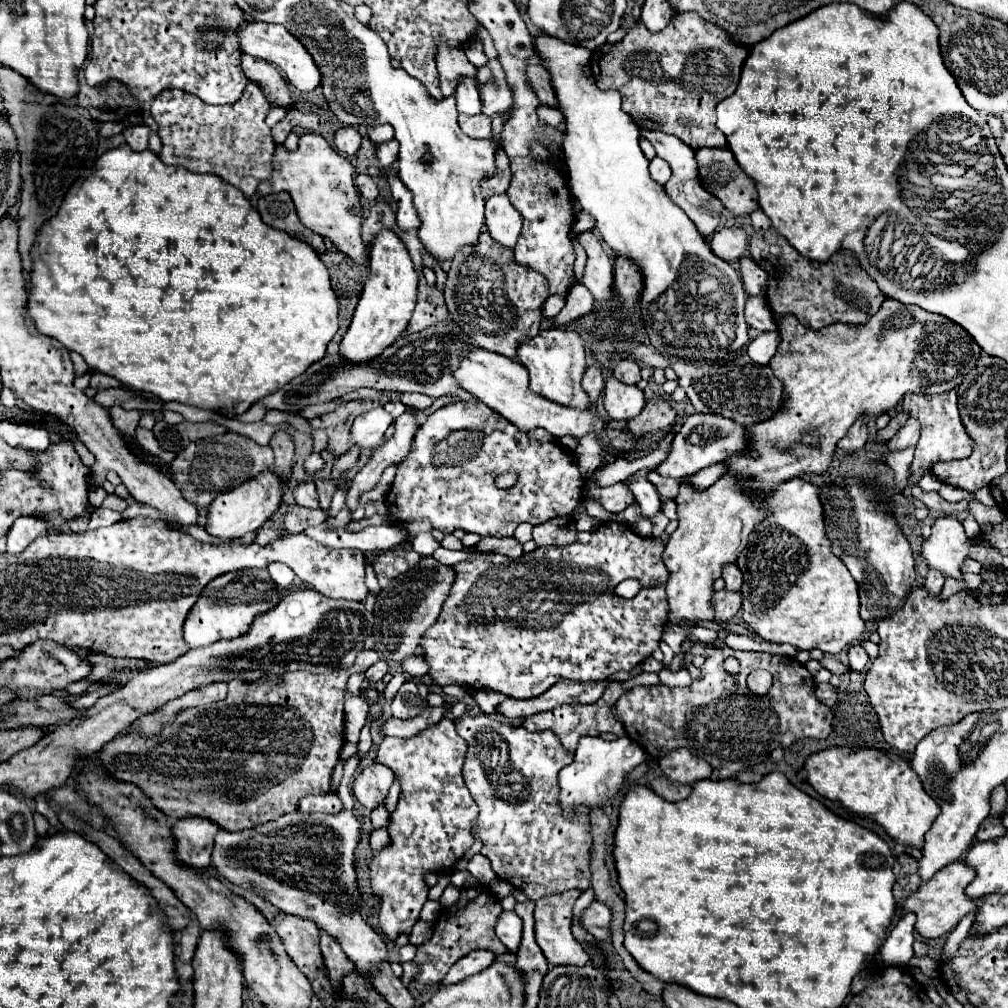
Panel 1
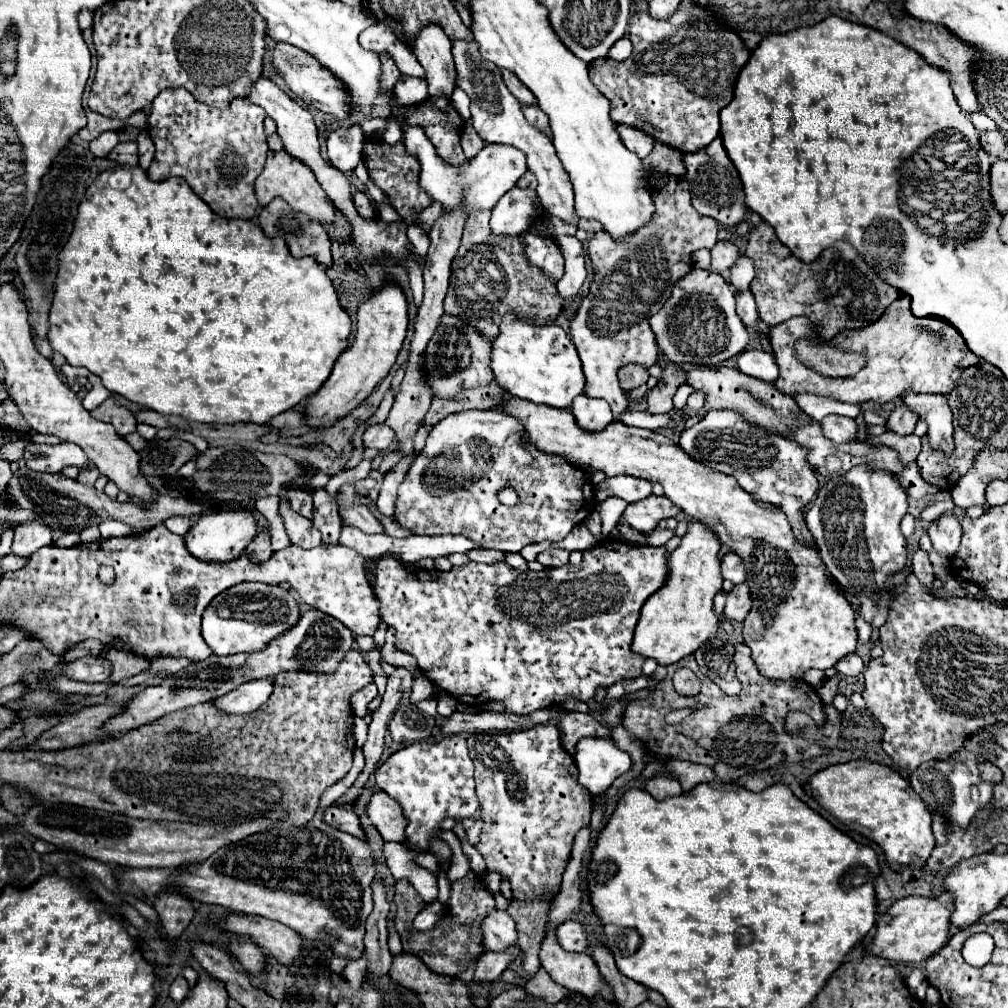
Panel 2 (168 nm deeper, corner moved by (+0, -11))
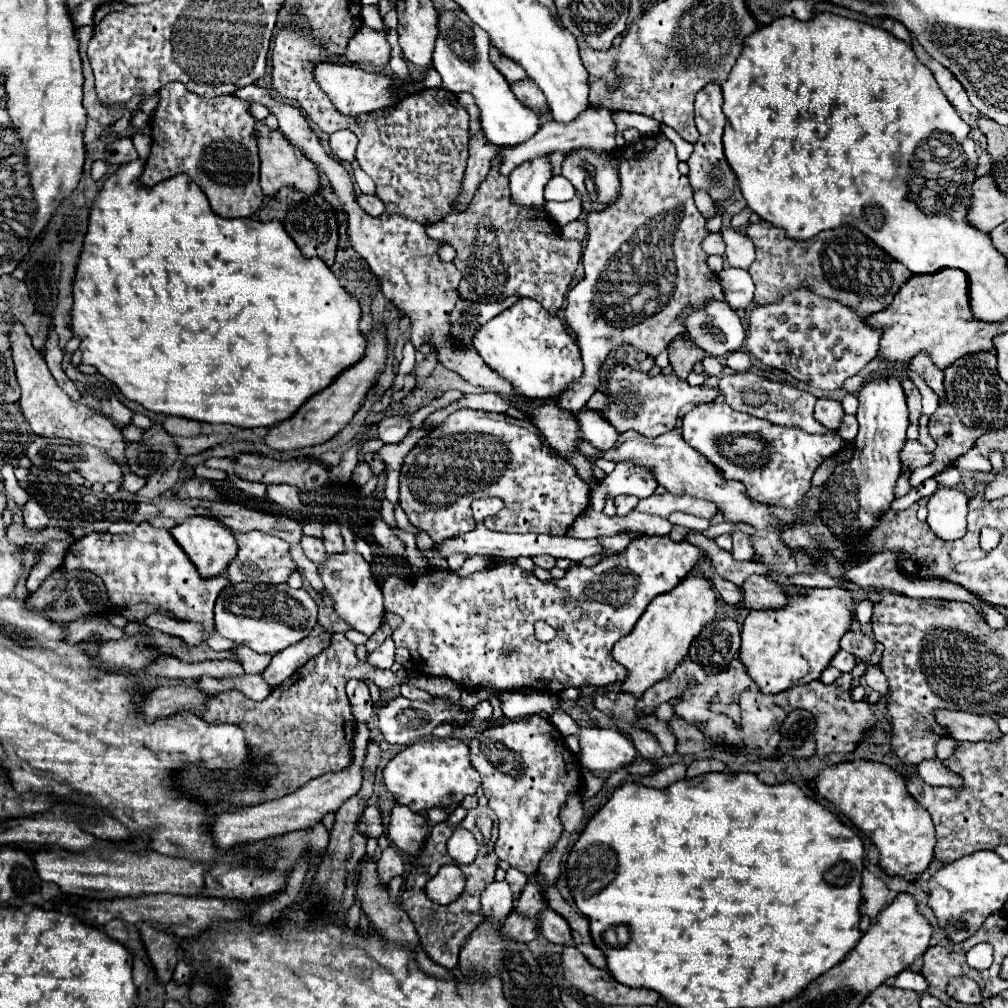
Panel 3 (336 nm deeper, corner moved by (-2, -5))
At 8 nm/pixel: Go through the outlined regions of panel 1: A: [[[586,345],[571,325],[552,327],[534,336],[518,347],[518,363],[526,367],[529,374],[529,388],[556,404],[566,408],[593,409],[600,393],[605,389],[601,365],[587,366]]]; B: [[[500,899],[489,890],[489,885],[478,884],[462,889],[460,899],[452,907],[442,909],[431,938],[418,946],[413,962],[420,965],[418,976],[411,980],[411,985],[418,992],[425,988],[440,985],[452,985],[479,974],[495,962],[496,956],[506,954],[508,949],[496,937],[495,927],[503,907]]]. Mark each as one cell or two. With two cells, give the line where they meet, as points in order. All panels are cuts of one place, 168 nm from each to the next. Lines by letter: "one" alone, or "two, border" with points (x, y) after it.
A: two, border (587, 366), (582, 374), (581, 387), (593, 405)
B: two, border (495, 956), (488, 949), (470, 951), (449, 968), (441, 981)

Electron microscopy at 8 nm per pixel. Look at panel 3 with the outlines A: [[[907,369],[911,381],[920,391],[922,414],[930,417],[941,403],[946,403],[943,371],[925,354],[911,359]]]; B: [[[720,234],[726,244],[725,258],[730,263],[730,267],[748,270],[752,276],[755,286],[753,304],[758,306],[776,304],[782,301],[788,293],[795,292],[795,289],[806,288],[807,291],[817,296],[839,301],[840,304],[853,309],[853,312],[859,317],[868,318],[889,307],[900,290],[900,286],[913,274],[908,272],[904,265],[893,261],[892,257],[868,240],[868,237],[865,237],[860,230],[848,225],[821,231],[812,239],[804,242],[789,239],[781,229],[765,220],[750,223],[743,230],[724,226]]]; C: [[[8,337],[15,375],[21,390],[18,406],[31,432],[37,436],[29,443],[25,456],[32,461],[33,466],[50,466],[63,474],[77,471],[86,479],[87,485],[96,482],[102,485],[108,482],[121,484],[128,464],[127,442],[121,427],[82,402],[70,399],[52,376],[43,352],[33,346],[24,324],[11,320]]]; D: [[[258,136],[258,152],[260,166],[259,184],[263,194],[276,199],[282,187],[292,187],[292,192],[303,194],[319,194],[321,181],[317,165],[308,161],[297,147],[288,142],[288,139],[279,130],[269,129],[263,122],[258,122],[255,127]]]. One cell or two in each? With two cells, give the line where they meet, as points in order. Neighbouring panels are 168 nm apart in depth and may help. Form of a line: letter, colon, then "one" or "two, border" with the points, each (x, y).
A: two, border (909, 372), (911, 371), (915, 374), (942, 402)
B: two, border (743, 230), (754, 247), (754, 257), (748, 269)
C: two, border (37, 436), (61, 437), (75, 443), (91, 444), (125, 467)
D: one

